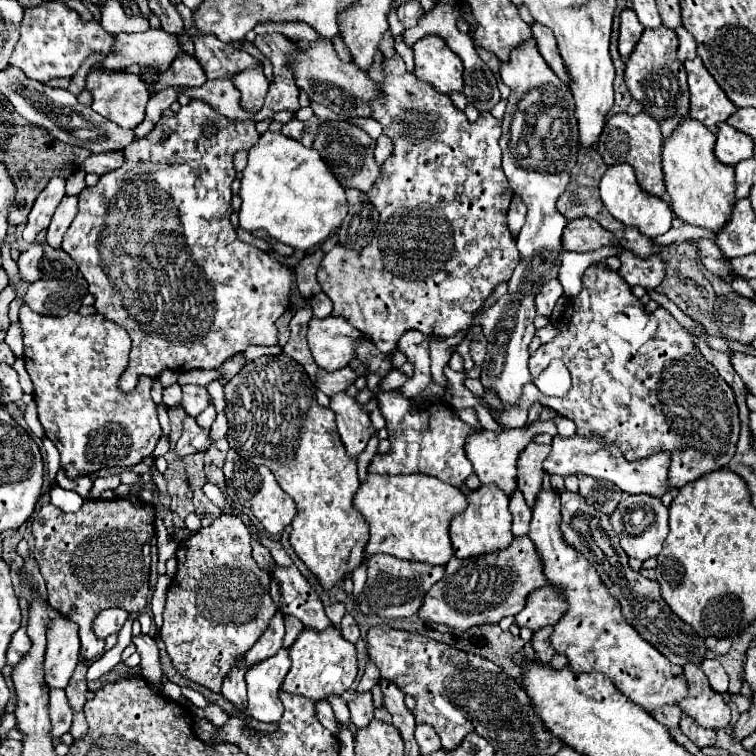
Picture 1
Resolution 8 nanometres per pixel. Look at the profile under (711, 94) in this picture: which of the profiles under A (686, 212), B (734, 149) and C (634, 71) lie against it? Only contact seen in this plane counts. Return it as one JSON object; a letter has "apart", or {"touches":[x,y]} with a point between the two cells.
{"A":{"touches":[702,123]},"B":{"touches":[718,124]},"C":{"touches":[688,88]}}

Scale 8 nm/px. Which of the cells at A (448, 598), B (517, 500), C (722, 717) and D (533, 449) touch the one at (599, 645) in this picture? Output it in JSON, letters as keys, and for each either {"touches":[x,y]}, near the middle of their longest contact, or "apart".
{"A":{"touches":[540,557]},"B":{"touches":[530,520]},"C":{"touches":[686,685]},"D":{"touches":[535,497]}}

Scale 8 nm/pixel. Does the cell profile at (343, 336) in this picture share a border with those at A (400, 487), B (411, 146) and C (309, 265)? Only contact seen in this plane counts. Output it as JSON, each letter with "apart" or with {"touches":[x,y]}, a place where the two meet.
{"A":"apart","B":{"touches":[349,322]},"C":"apart"}

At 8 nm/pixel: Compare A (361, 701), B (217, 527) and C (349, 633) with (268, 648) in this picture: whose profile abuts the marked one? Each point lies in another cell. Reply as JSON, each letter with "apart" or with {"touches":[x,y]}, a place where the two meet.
{"A":"apart","B":{"touches":[260,634]},"C":"apart"}

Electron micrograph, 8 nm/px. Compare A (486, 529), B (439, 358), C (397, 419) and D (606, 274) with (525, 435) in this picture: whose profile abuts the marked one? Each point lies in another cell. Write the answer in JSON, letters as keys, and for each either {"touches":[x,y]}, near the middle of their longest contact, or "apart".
{"A":{"touches":[497,486]},"B":"apart","C":{"touches":[465,451]},"D":{"touches":[516,427]}}

